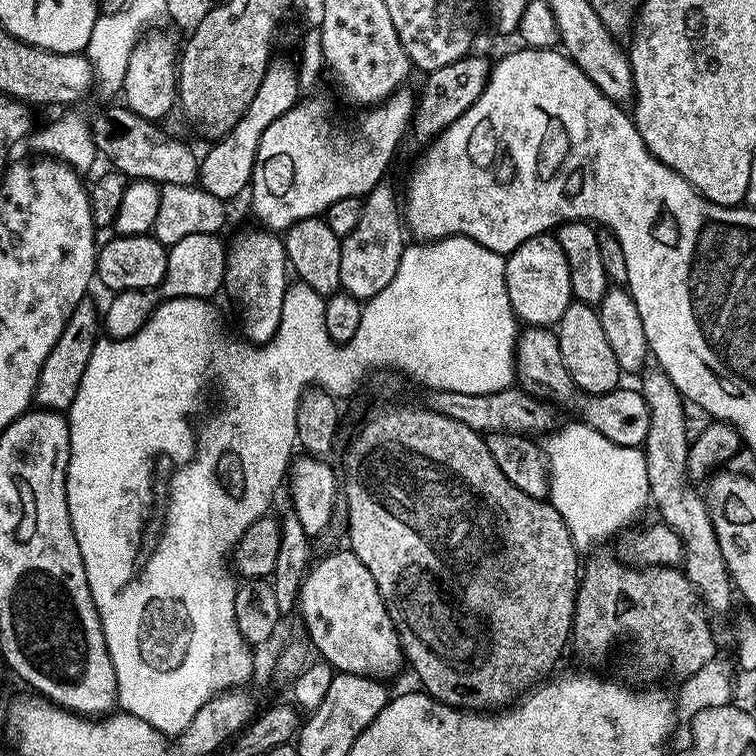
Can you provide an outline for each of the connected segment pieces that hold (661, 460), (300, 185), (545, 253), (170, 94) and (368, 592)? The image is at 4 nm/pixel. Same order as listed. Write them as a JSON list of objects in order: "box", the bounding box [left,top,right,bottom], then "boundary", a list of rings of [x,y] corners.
[{"box":[642,370,734,614],"boundary":[[[648,370],[643,373],[642,378],[642,391],[650,410],[650,430],[646,430],[642,447],[646,458],[646,478],[651,503],[656,503],[656,508],[660,511],[659,519],[678,534],[684,547],[682,570],[695,586],[704,607],[712,614],[728,612],[732,608],[732,596],[734,597],[732,576],[728,573],[726,558],[722,558],[718,534],[714,534],[714,522],[707,499],[702,495],[701,489],[699,492],[694,485],[688,484],[690,432],[688,436],[688,416],[684,413],[686,401],[666,373]]]},{"box":[248,87,416,232],"boundary":[[[411,87],[399,88],[384,100],[383,105],[369,107],[358,120],[354,130],[339,132],[330,120],[330,106],[320,96],[301,99],[286,113],[276,118],[264,130],[253,167],[252,181],[248,187],[253,216],[267,231],[284,232],[296,221],[320,216],[330,205],[341,198],[365,197],[385,179],[387,168],[396,150],[411,127],[416,94]]]},{"box":[504,235,573,325],"boundary":[[[555,235],[535,236],[522,242],[522,246],[518,246],[513,252],[507,253],[504,273],[512,310],[525,325],[559,325],[562,314],[573,303],[572,267],[568,265],[566,254]]]},{"box":[122,30,178,122],"boundary":[[[160,30],[149,31],[132,51],[130,66],[126,66],[122,97],[123,103],[134,114],[160,122],[178,100],[178,40],[176,44],[170,33],[156,31]]]},{"box":[298,550,406,682],"boundary":[[[344,550],[344,552],[332,552],[329,556],[324,556],[315,561],[309,567],[308,572],[304,575],[304,580],[301,582],[300,586],[300,596],[298,599],[298,613],[304,619],[303,631],[306,633],[313,649],[322,657],[322,659],[327,662],[333,670],[337,673],[349,672],[350,674],[358,674],[359,676],[370,676],[373,680],[378,680],[381,682],[387,681],[389,678],[387,676],[396,676],[400,672],[400,667],[403,669],[405,667],[406,661],[404,659],[404,650],[400,645],[400,639],[398,638],[398,630],[394,626],[394,622],[390,618],[390,614],[386,610],[384,605],[384,599],[382,594],[378,590],[378,582],[374,582],[374,574],[370,574],[370,570],[366,570],[366,566],[362,566],[362,562],[354,553],[350,550]]]}]

